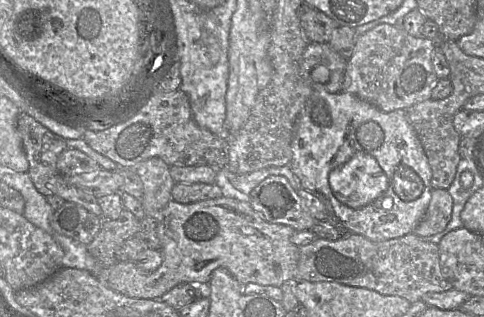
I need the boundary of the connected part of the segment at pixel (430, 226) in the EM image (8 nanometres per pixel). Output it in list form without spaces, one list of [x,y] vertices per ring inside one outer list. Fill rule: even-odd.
[[[432,189],[431,198],[422,220],[413,233],[420,237],[443,231],[451,219],[453,200],[445,189]]]

